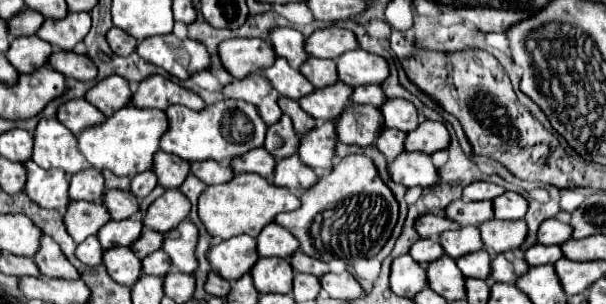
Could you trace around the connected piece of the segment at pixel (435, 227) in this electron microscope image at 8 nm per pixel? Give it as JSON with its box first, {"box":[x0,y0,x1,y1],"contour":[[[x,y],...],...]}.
{"box":[415,215,459,237],"contour":[[[419,215],[415,219],[415,231],[419,233],[419,237],[439,237],[439,233],[447,231],[447,229],[457,229],[459,225],[451,219],[447,219],[445,215]]]}

